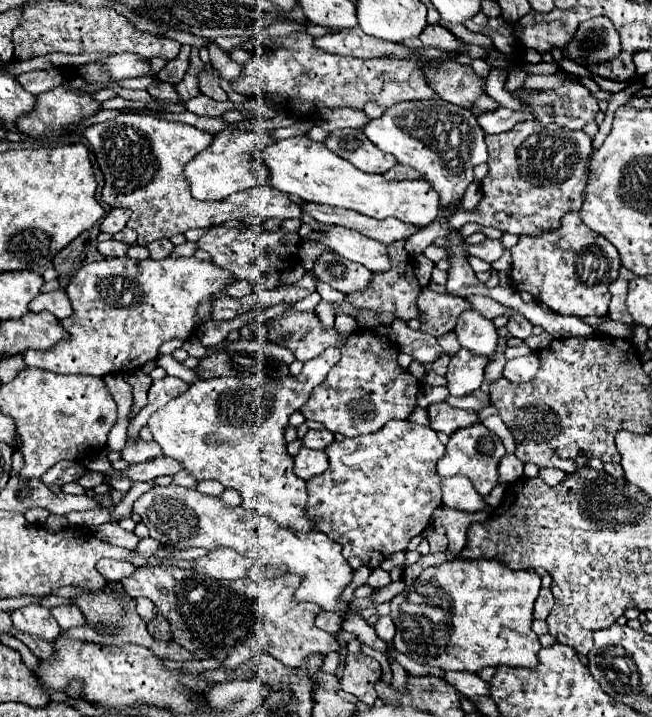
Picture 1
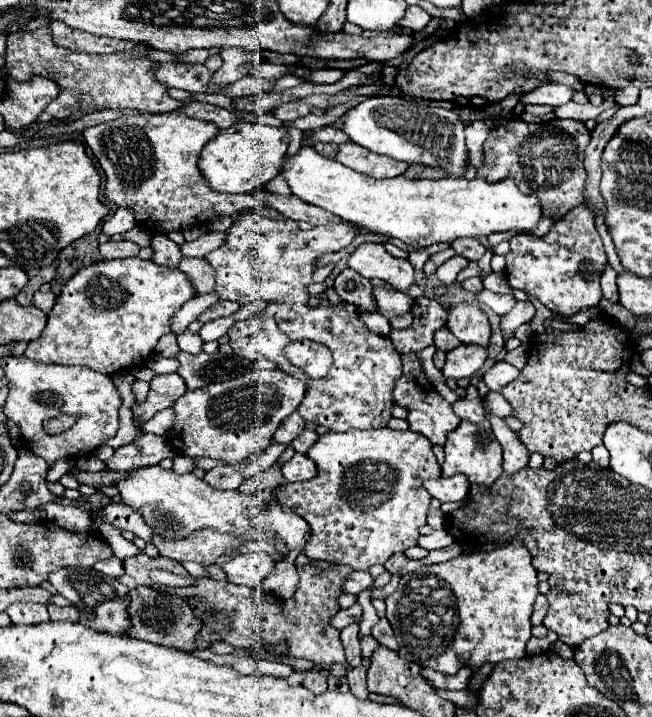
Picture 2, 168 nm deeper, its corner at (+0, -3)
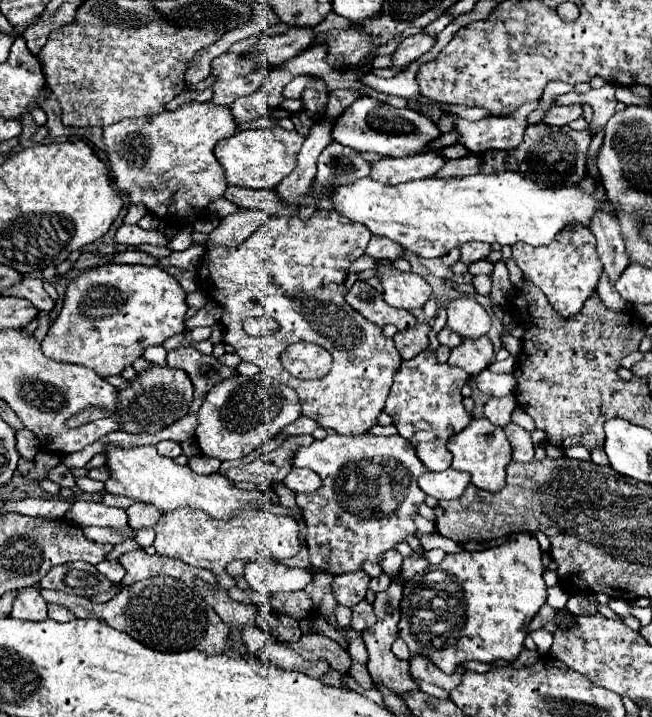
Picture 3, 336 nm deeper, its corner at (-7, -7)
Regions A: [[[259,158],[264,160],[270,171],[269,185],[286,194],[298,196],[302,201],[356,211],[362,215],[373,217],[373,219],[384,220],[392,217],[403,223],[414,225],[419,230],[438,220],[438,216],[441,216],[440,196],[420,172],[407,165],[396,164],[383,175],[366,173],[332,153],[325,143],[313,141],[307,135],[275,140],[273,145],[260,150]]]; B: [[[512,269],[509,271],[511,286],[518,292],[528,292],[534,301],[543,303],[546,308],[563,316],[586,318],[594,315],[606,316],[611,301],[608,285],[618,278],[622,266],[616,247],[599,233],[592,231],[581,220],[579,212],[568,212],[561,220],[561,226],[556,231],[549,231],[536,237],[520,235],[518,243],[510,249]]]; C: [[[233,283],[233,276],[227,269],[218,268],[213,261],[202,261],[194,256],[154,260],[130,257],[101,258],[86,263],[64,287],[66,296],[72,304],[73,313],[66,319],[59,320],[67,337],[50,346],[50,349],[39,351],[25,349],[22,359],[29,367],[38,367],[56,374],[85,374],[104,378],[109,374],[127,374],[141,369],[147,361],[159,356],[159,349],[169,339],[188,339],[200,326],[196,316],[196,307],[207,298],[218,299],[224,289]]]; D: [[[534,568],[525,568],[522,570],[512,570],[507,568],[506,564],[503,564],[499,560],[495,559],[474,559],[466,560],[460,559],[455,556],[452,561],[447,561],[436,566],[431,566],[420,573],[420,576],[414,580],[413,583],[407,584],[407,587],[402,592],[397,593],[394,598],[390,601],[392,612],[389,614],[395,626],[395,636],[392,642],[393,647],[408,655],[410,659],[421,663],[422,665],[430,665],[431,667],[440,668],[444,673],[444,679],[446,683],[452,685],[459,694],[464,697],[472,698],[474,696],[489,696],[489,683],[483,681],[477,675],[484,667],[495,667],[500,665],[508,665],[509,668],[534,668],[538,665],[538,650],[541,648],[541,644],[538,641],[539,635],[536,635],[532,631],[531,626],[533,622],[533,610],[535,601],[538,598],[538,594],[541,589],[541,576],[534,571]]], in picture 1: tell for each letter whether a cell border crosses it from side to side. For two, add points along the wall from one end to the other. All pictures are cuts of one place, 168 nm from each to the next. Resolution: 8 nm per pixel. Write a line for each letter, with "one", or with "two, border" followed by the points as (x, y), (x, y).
A: two, border (382, 176), (391, 180), (423, 178)
B: one
C: one
D: two, border (445, 672), (471, 671), (476, 673)

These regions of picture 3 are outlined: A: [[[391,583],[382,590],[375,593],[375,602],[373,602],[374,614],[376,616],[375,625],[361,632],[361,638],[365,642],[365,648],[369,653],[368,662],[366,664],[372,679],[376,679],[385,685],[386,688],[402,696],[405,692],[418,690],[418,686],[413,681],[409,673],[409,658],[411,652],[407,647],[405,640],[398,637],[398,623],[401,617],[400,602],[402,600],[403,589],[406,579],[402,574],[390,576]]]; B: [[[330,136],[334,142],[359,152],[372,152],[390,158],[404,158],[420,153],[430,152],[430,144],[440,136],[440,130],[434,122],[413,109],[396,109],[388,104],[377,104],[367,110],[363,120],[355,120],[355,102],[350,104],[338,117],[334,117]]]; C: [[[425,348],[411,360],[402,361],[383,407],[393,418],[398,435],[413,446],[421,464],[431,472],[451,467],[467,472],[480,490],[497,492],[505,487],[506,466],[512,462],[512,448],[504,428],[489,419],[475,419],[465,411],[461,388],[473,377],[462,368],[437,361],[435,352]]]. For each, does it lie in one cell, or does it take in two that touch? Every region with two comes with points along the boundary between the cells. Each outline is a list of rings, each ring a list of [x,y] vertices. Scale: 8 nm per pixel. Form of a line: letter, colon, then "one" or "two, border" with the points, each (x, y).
A: two, border (398, 637), (391, 642), (390, 650), (399, 659), (407, 661)
B: one
C: two, border (472, 418), (445, 444), (451, 455), (452, 465)

